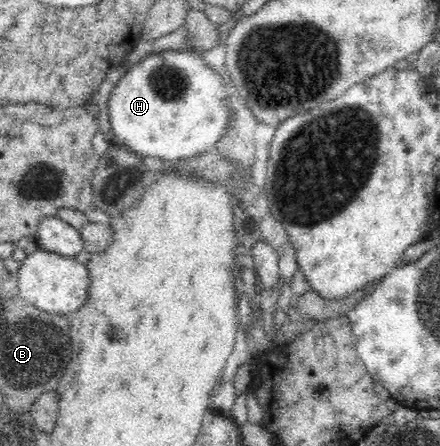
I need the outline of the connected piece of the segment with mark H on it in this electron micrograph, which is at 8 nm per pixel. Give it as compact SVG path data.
M185 48L151 53L139 59L139 63L129 67L129 71L117 83L112 84L106 106L111 131L115 134L114 144L138 155L166 159L169 162L216 149L231 121L225 97L231 97L232 92L232 81L222 79L200 54L189 52Z

